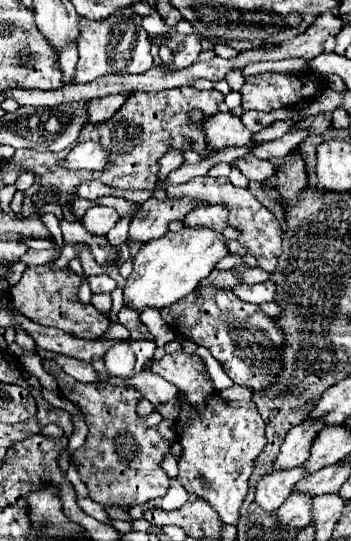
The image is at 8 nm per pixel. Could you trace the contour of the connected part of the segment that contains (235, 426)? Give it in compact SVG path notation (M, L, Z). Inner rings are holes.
M182 348L164 354L162 360L158 360L152 366L152 372L168 380L176 386L178 394L176 400L180 402L180 414L176 418L176 438L182 446L182 456L178 460L178 482L184 486L188 494L196 494L204 498L222 518L222 522L236 524L236 518L240 514L240 504L244 496L248 494L248 478L252 474L252 462L262 452L266 438L264 438L264 420L260 418L256 404L250 402L236 402L236 400L224 400L218 396L218 390L212 384L212 378L206 370L204 360L198 354L186 354Z

